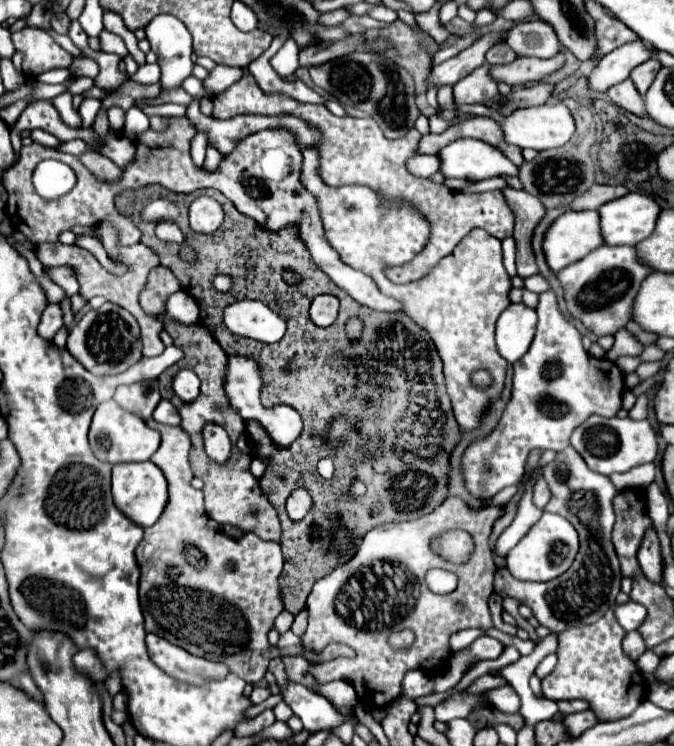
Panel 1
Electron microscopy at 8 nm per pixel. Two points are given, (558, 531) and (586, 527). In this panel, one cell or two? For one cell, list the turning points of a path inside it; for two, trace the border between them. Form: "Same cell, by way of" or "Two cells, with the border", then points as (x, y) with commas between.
Two cells, with the border (567, 570), (571, 568), (579, 552), (579, 534), (575, 526), (571, 525), (571, 522), (567, 521), (565, 517), (544, 512)

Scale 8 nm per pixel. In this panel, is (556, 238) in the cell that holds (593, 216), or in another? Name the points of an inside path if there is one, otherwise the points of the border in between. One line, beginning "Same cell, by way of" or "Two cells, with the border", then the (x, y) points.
Same cell, by way of (574, 230)

